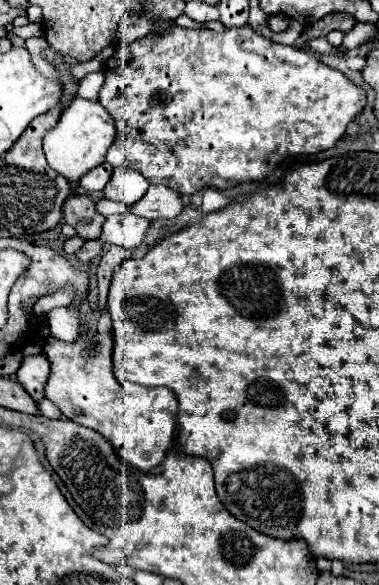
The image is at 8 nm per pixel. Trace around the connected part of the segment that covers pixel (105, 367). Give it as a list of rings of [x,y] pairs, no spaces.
[[[87,329],[73,345],[49,337],[45,355],[51,361],[45,397],[49,397],[65,417],[99,431],[127,463],[145,473],[165,459],[175,439],[177,397],[165,387],[141,387],[130,382],[130,387],[125,389],[113,373],[111,335],[101,337]]]

